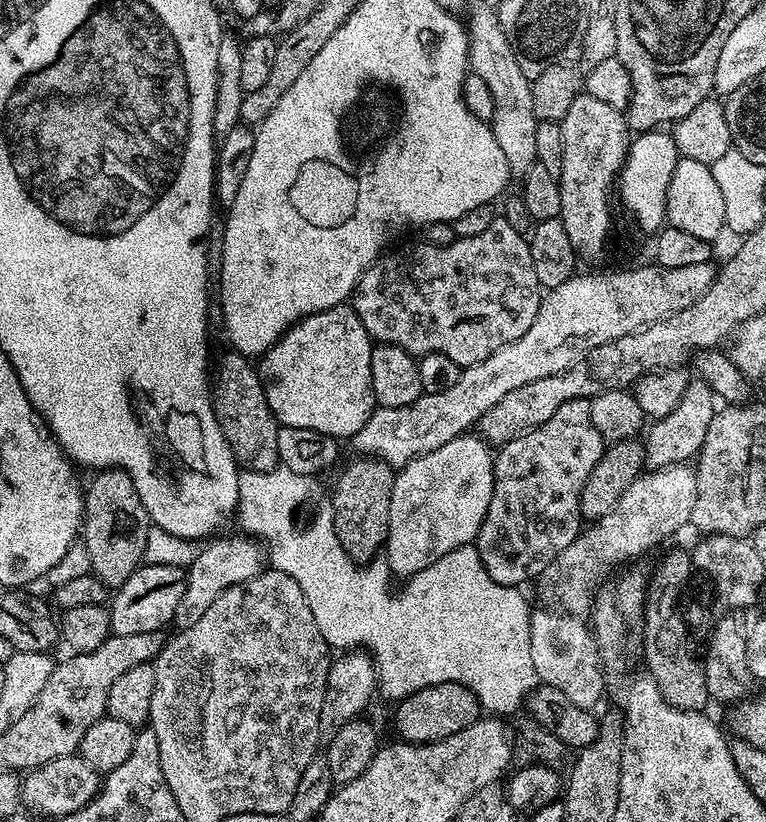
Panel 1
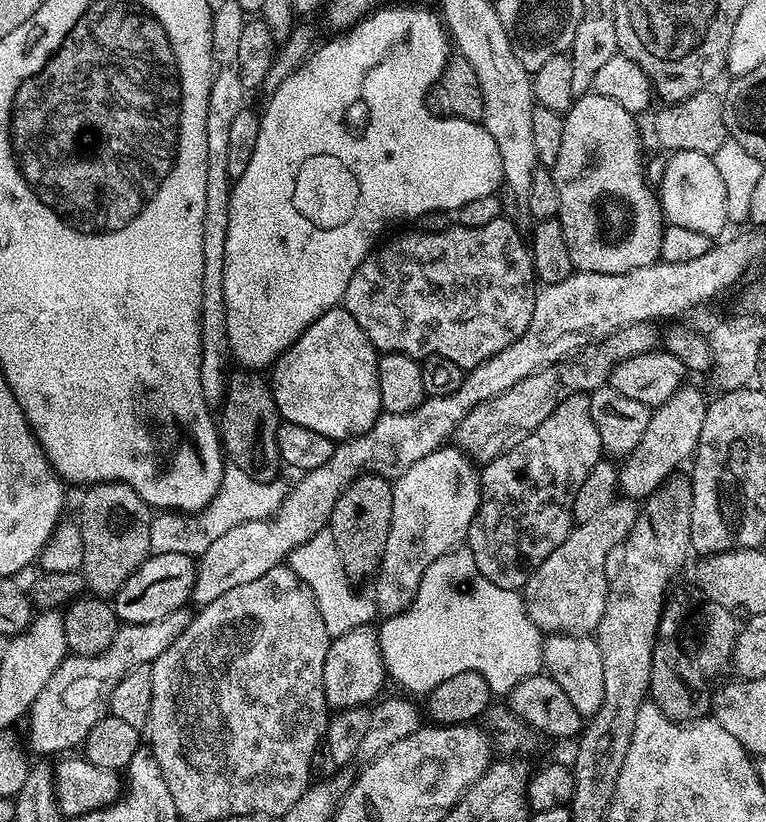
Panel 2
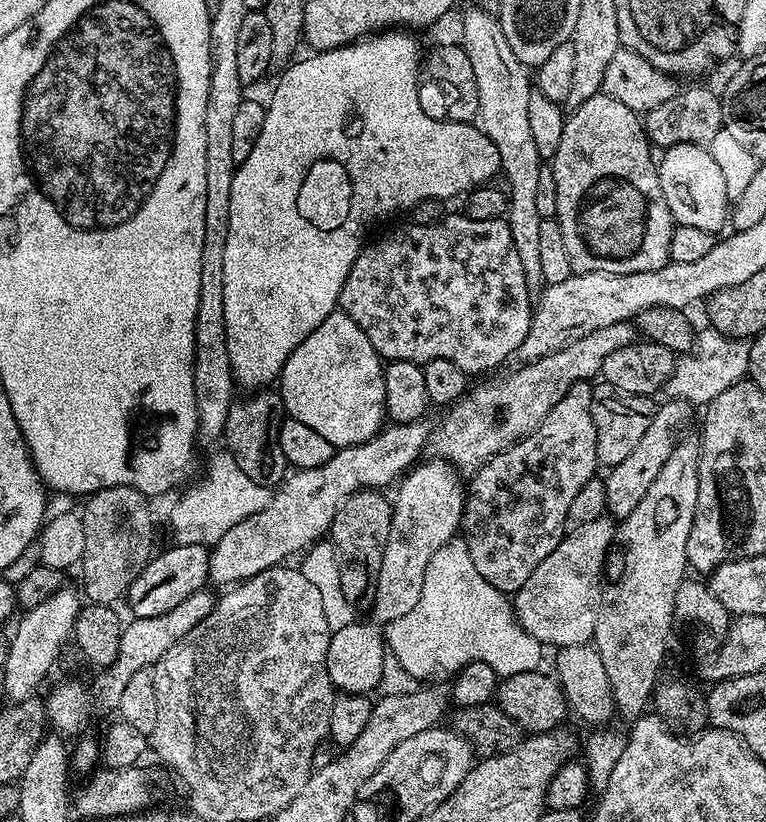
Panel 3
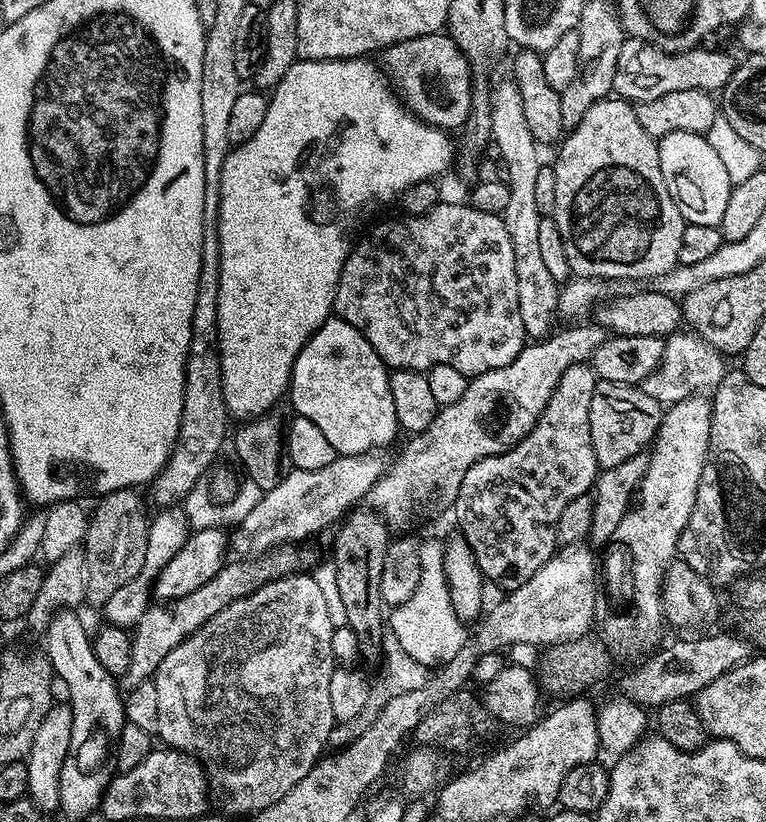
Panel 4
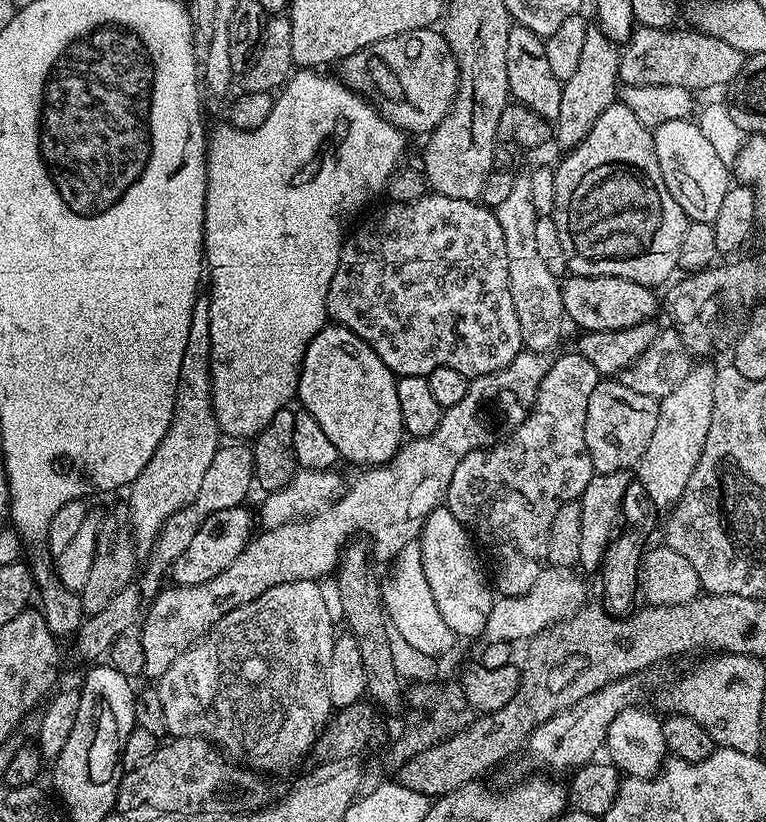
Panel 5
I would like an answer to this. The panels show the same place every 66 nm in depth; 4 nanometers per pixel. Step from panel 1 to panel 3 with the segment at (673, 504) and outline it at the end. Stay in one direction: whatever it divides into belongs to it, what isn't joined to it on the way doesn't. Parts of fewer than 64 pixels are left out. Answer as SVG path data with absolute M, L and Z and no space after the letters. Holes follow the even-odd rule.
M607 515L599 516L594 522L590 522L586 526L569 531L561 540L560 544L538 565L538 570L534 570L534 574L530 574L530 578L526 578L526 582L514 594L514 607L516 610L516 618L520 621L520 625L534 638L540 640L541 645L556 644L557 649L569 648L570 646L578 646L579 644L588 644L592 640L594 634L594 626L598 622L598 610L602 599L602 585L604 580L604 555L608 552L608 547L614 544L614 524Z

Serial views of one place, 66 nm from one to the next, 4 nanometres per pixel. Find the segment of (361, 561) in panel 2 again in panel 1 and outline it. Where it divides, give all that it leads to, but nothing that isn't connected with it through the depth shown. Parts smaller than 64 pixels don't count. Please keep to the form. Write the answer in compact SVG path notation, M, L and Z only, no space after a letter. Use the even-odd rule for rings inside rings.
M359 457L340 474L332 492L332 525L339 544L356 564L375 559L385 547L389 532L390 494L393 492L395 471L383 460Z

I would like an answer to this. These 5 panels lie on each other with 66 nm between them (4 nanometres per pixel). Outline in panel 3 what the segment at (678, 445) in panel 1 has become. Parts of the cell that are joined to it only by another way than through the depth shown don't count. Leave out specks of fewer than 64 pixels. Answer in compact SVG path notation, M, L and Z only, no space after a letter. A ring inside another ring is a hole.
M665 399L665 404L655 409L652 414L650 426L646 426L646 434L642 434L642 439L634 445L634 451L625 460L618 462L612 468L607 469L603 477L606 486L606 512L613 521L619 522L627 518L630 510L642 502L646 490L654 483L654 478L658 478L658 470L666 466L666 458L670 458L676 427L683 420L688 420L694 412L693 405L684 400Z

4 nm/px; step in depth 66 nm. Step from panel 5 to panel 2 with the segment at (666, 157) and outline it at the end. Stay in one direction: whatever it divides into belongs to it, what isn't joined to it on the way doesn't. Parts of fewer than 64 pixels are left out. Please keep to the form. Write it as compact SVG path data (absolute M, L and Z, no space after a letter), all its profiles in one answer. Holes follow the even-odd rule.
M678 151L671 153L668 159L660 182L660 192L658 188L665 221L718 238L725 226L728 226L729 218L726 214L725 186L711 156L697 151Z

